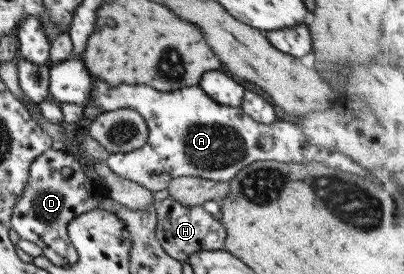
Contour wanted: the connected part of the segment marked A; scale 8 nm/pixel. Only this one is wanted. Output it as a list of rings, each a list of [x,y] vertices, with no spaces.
[[[91,76],[89,102],[90,106],[96,106],[101,112],[129,108],[142,117],[147,126],[147,139],[144,146],[130,152],[109,153],[104,163],[116,176],[135,182],[151,193],[167,188],[167,182],[176,177],[198,177],[214,182],[227,182],[247,164],[263,160],[302,163],[318,158],[324,166],[334,170],[355,174],[369,181],[378,181],[373,174],[352,162],[345,154],[331,148],[319,148],[310,144],[296,122],[280,120],[270,124],[260,124],[244,113],[241,107],[229,107],[214,102],[198,85],[162,92],[142,84],[122,83],[111,87],[102,79]]]

